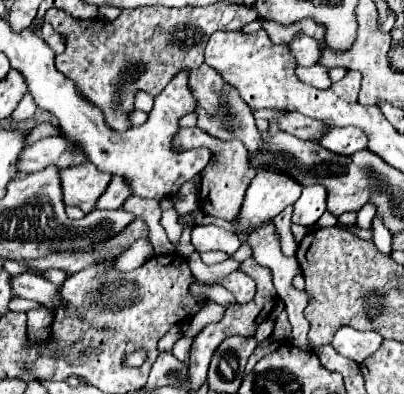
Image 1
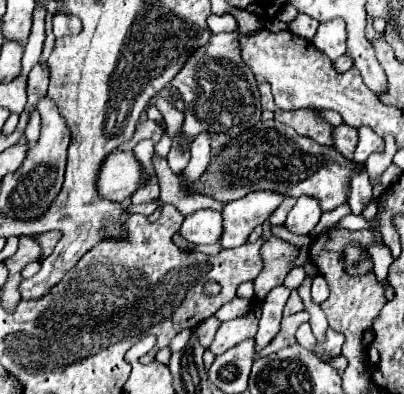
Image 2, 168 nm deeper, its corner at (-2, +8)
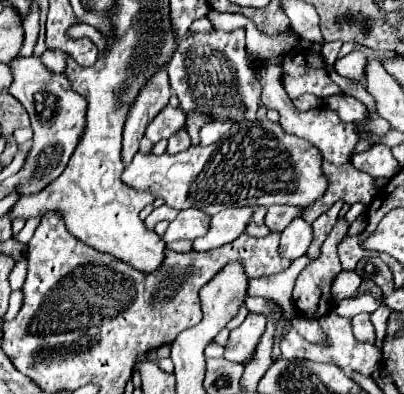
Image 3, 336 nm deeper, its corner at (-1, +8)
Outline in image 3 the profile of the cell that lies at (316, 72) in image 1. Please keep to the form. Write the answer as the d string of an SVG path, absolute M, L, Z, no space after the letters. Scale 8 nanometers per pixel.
M353 50L351 54L339 58L335 62L335 70L341 74L341 76L347 76L347 78L363 78L365 76L365 54L359 52L359 50Z

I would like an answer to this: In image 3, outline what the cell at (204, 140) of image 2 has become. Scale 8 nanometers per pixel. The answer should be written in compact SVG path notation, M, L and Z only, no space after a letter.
M211 122L211 124L203 126L203 128L199 130L199 136L203 138L203 140L201 140L201 146L207 146L207 144L217 142L229 128L231 128L231 124L225 124L225 122Z

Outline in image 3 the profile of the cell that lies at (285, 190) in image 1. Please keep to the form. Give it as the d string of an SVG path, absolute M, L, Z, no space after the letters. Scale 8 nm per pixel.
M225 208L223 212L211 218L211 228L205 236L193 242L193 250L205 252L229 244L245 232L249 220L253 216L253 208Z

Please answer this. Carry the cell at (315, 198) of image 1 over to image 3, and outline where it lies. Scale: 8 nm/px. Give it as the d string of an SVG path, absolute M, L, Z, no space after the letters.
M295 218L281 234L281 252L289 260L295 260L303 256L309 248L309 242L313 238L313 226L305 222L303 218Z

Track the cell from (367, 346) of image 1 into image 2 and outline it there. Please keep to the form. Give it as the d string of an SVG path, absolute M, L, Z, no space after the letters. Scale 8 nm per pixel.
M328 328L326 334L324 334L324 342L320 344L320 350L322 350L322 352L314 352L314 354L320 356L320 360L330 362L330 360L334 360L334 358L340 356L342 344L344 344L344 336L342 336L342 333Z

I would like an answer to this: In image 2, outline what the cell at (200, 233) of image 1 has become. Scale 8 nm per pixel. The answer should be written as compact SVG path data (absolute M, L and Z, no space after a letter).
M196 210L184 218L178 234L190 244L216 244L222 236L222 214L216 210Z

